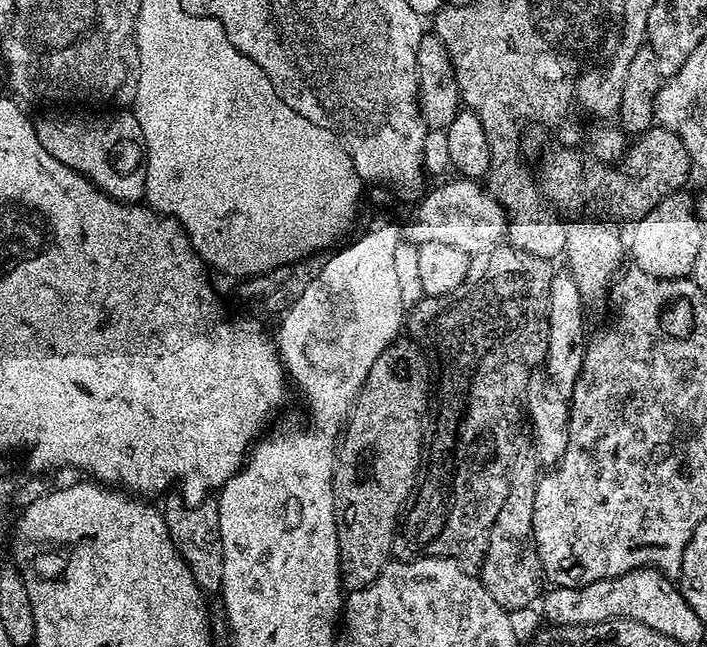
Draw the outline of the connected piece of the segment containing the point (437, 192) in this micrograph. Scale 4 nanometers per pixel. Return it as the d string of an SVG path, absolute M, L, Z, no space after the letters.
M455 179L437 183L440 185L415 205L417 208L412 221L403 225L403 239L417 246L424 242L443 242L457 250L466 250L470 257L486 254L486 250L494 250L505 239L508 218L504 214L504 208L489 194L487 187L481 186L477 181Z

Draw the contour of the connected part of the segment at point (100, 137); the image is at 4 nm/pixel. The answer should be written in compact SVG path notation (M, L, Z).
M68 110L65 116L44 116L41 120L35 121L36 133L38 134L38 142L42 142L42 146L46 146L46 150L50 150L50 154L54 154L54 158L58 158L58 162L62 162L66 166L70 166L76 172L81 172L84 177L93 184L102 189L107 196L113 196L114 199L121 202L140 202L144 200L144 187L146 186L146 166L144 165L144 135L138 126L138 118L135 111L132 110L92 110L89 116L83 116L83 111Z

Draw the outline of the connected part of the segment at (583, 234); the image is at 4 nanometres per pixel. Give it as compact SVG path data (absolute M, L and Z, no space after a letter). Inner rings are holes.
M576 218L573 219L566 227L566 246L564 247L564 254L563 259L565 261L568 260L568 264L566 264L567 271L572 273L572 277L574 278L574 282L578 286L578 294L582 298L582 302L584 303L585 309L591 310L591 308L600 308L606 301L609 299L610 293L612 291L612 286L614 281L621 275L622 267L620 268L620 263L623 262L624 256L626 260L626 240L624 237L624 240L622 237L620 237L620 232L615 223L609 222L607 219L604 218Z

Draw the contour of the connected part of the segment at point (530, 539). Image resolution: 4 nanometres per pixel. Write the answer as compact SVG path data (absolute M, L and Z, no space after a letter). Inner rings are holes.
M524 462L517 467L512 477L510 494L506 494L506 502L502 502L502 510L498 510L494 526L490 526L488 553L478 568L480 581L486 590L490 590L490 598L494 598L498 606L509 610L528 608L535 600L537 603L546 584L544 567L540 564L534 538L534 494L538 471L537 465L532 464Z

